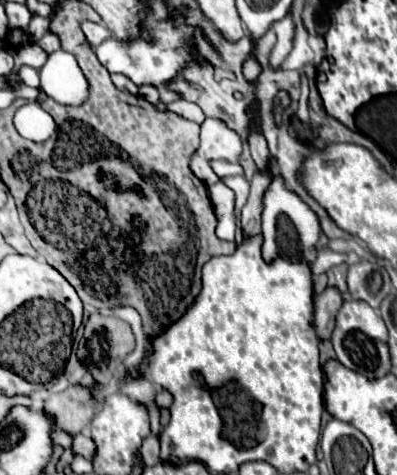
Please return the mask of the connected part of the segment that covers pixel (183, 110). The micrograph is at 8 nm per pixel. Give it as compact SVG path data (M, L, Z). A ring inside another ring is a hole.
M179 99L179 101L173 101L173 103L163 103L163 101L159 101L159 103L157 103L157 107L159 107L159 109L173 111L173 113L177 113L177 115L181 115L181 117L189 119L189 121L195 121L195 123L199 123L199 125L205 121L203 111L201 111L195 103L185 101L185 99Z

